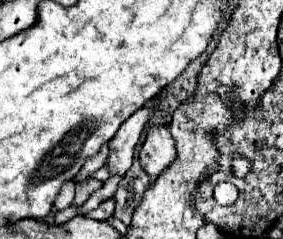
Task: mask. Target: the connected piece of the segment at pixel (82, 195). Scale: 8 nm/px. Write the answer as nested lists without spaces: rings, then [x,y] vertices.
[[[88,178],[88,180],[84,180],[82,184],[76,184],[74,204],[76,204],[76,206],[82,206],[94,190],[102,188],[102,184],[104,184],[104,182],[100,182],[100,180],[96,180],[96,178]]]

